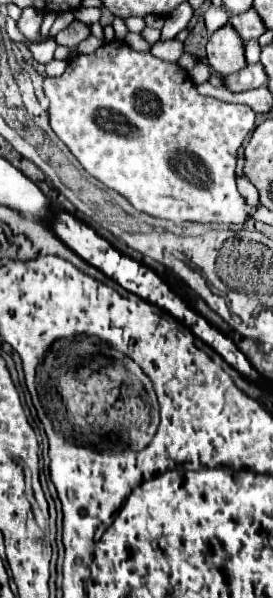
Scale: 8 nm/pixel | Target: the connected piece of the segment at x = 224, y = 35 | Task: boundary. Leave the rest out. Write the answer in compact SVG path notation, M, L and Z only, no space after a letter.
M226 23L210 37L206 45L206 57L210 67L220 75L232 75L246 67L244 41L238 33L234 33L230 23Z

